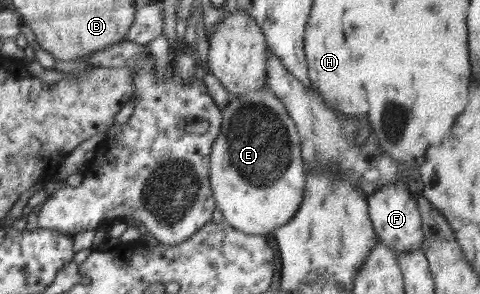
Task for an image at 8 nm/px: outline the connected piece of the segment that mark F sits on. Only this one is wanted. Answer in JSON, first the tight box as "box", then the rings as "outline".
{"box":[367,180,424,255],"outline":[[[397,180],[389,186],[381,186],[367,198],[368,215],[378,241],[385,242],[395,255],[401,252],[421,249],[424,233],[422,231],[422,218],[418,211],[418,202],[409,192],[404,180]]]}

